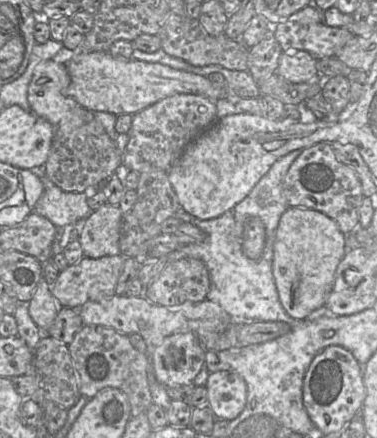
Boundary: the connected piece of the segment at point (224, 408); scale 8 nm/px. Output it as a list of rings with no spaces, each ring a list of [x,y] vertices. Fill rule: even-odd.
[[[220,370],[210,373],[205,387],[209,407],[217,419],[231,421],[244,410],[247,401],[247,386],[237,372]]]

